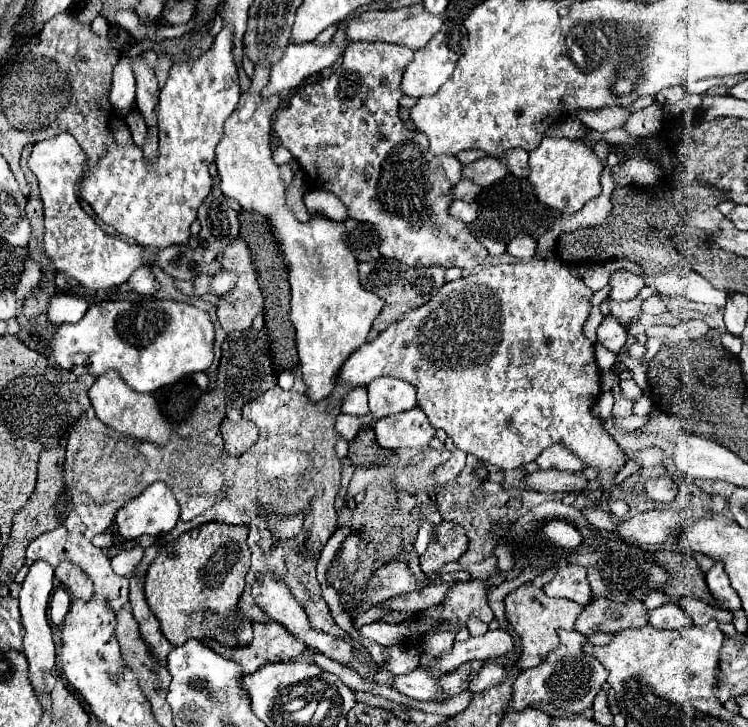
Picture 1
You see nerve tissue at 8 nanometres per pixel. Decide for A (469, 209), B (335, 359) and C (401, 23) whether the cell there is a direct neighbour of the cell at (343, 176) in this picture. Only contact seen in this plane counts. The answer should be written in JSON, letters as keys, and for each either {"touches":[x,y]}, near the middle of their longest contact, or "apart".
{"A":{"touches":[453,216]},"B":{"touches":[273,119]},"C":{"touches":[383,41]}}

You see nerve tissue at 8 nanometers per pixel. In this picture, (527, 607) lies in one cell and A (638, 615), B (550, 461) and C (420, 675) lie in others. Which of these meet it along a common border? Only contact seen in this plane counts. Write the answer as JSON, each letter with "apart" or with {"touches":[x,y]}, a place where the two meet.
{"A":{"touches":[576,617]},"B":"apart","C":"apart"}

